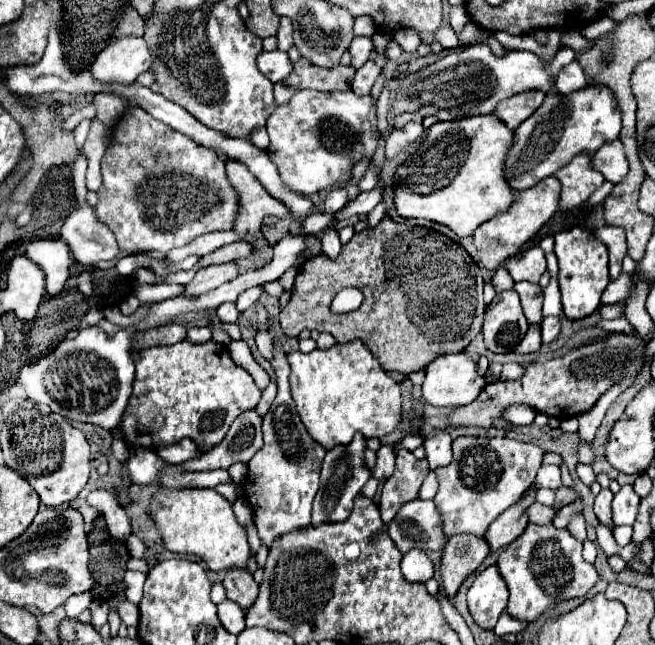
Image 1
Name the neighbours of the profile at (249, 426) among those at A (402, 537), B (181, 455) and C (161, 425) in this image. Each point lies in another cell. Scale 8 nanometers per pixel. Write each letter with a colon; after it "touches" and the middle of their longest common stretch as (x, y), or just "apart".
A: apart
B: touches (189, 459)
C: touches (228, 429)

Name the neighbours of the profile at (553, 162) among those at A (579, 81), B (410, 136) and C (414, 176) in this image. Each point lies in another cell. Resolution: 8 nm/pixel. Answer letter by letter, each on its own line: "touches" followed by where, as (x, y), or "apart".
A: touches (570, 93)
B: apart
C: touches (504, 163)

